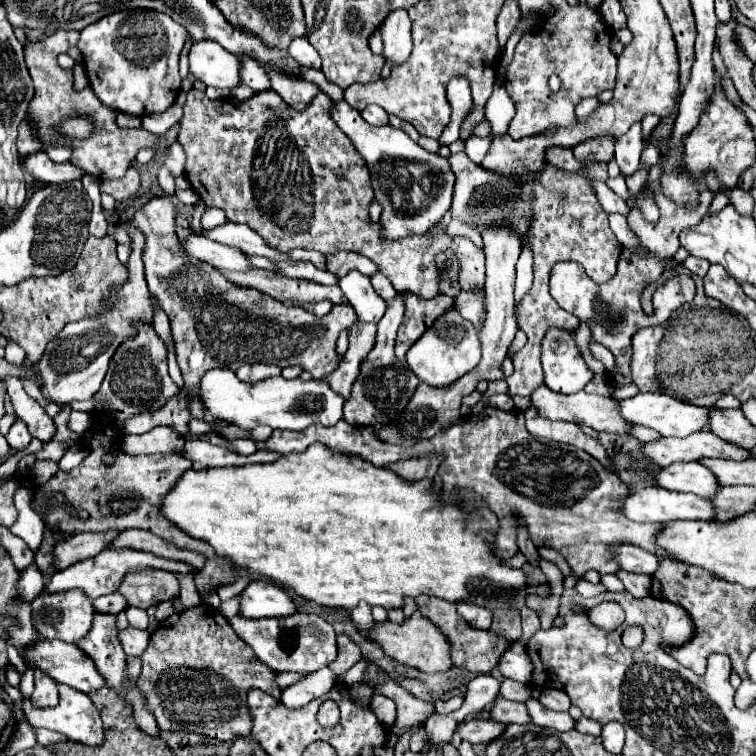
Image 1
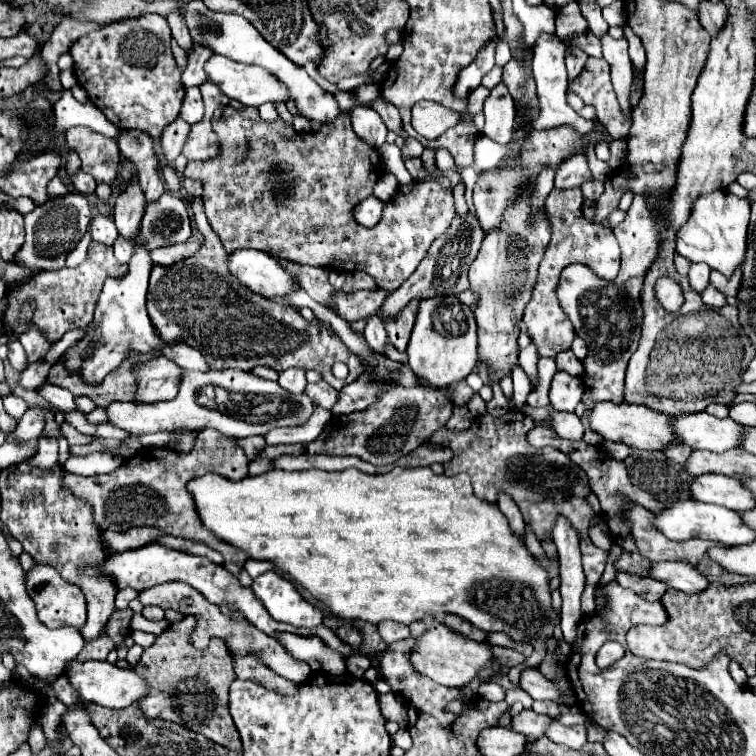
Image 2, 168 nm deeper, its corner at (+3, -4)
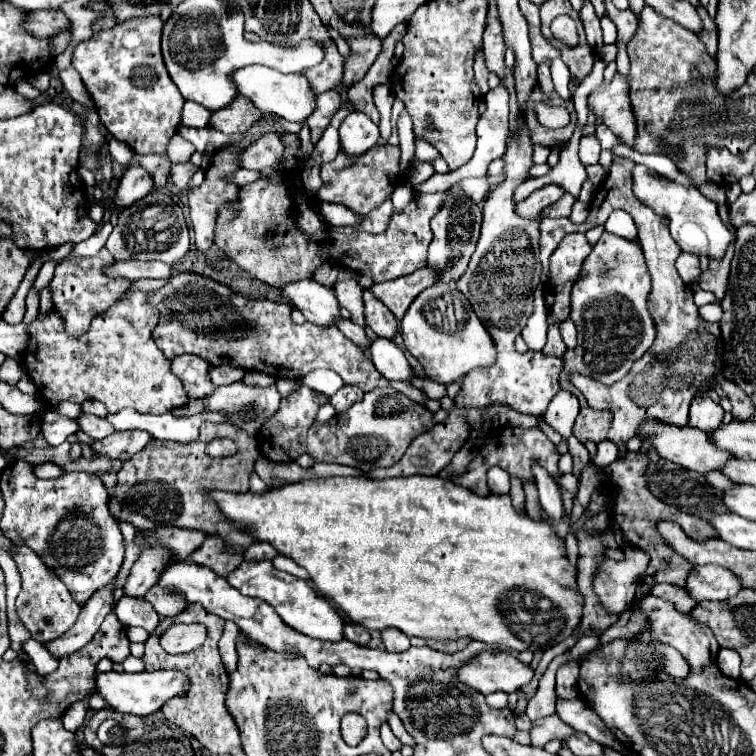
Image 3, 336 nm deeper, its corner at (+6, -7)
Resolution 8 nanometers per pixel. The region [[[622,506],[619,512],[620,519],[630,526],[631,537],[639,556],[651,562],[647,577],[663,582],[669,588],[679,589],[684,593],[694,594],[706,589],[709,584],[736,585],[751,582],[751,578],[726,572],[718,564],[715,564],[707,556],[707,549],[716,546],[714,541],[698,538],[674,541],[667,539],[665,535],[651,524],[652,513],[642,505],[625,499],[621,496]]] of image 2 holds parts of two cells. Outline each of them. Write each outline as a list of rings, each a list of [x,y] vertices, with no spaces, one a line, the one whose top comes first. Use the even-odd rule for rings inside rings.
[[[621,496],[622,506],[619,512],[620,519],[630,526],[631,537],[639,556],[645,557],[645,560],[655,563],[659,561],[684,561],[684,564],[691,565],[691,568],[697,569],[701,576],[708,579],[709,584],[736,585],[751,582],[751,578],[739,576],[738,574],[726,572],[718,564],[715,564],[707,556],[707,549],[716,546],[714,541],[698,538],[685,539],[684,541],[674,541],[667,539],[665,535],[654,528],[651,524],[652,513],[646,510],[642,505],[625,499]]]
[[[659,561],[651,563],[647,577],[663,582],[669,588],[694,594],[709,586],[708,579],[684,561]]]

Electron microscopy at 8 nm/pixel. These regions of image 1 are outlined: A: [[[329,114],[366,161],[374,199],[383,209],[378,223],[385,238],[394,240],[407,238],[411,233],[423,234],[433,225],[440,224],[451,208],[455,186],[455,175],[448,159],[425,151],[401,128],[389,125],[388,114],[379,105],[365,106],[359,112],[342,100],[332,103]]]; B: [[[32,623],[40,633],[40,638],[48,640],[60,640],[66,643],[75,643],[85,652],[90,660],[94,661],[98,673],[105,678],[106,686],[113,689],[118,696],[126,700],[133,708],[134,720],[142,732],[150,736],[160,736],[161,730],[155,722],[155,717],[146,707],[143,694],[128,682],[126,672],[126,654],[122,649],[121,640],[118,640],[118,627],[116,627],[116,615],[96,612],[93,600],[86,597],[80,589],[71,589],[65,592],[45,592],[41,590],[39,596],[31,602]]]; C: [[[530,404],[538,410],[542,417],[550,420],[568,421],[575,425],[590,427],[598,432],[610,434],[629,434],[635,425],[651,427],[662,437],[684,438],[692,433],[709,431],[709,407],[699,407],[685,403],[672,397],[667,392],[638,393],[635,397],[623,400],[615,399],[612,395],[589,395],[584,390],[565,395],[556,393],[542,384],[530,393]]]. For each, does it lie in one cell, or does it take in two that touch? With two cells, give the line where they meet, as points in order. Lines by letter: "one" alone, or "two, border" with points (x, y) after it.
A: two, border (360, 112), (359, 114), (369, 124), (375, 126), (388, 124)
B: two, border (95, 611), (91, 626), (76, 644)
C: two, border (620, 400), (617, 404), (618, 411), (623, 417), (634, 423)

